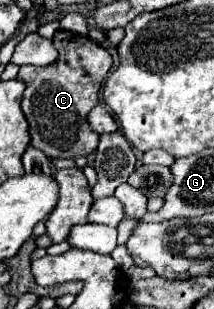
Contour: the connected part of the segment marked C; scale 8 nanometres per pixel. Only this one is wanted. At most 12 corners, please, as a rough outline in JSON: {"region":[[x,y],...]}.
{"region":[[58,30],[52,66],[20,66],[32,146],[48,158],[98,146],[86,116],[112,56]]}

